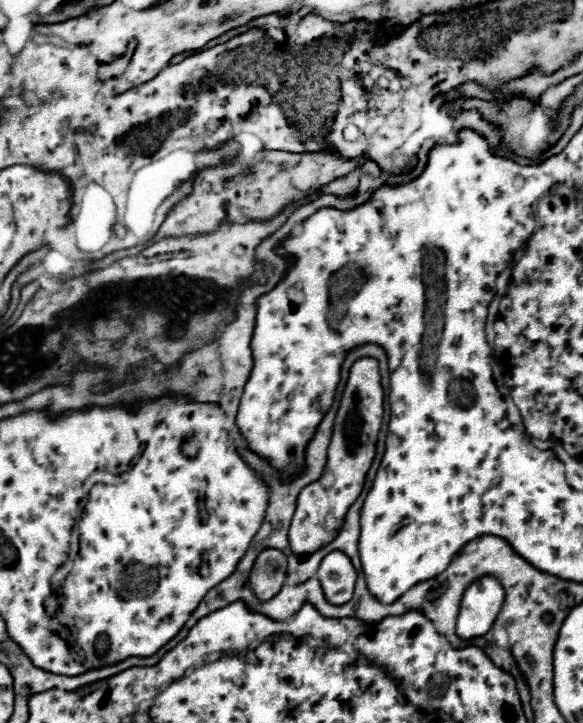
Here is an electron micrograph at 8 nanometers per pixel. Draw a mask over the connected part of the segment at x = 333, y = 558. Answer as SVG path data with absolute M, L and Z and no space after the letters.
M329 552L317 570L317 578L323 586L325 598L331 604L341 606L341 604L351 600L353 586L357 580L357 572L355 572L347 554Z

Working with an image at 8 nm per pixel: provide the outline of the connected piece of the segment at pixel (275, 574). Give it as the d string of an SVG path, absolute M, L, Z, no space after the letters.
M267 548L257 556L249 582L259 600L269 600L281 590L285 576L287 576L287 556L281 550Z

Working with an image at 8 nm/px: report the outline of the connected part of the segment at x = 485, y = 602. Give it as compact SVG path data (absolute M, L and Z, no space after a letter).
M493 576L471 582L463 594L457 618L457 636L463 640L487 634L505 600L503 586Z

